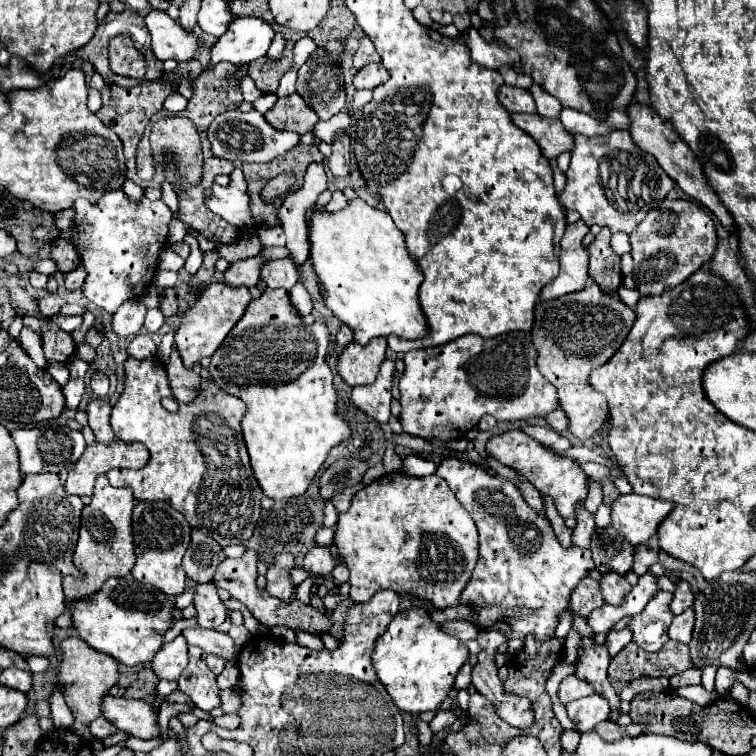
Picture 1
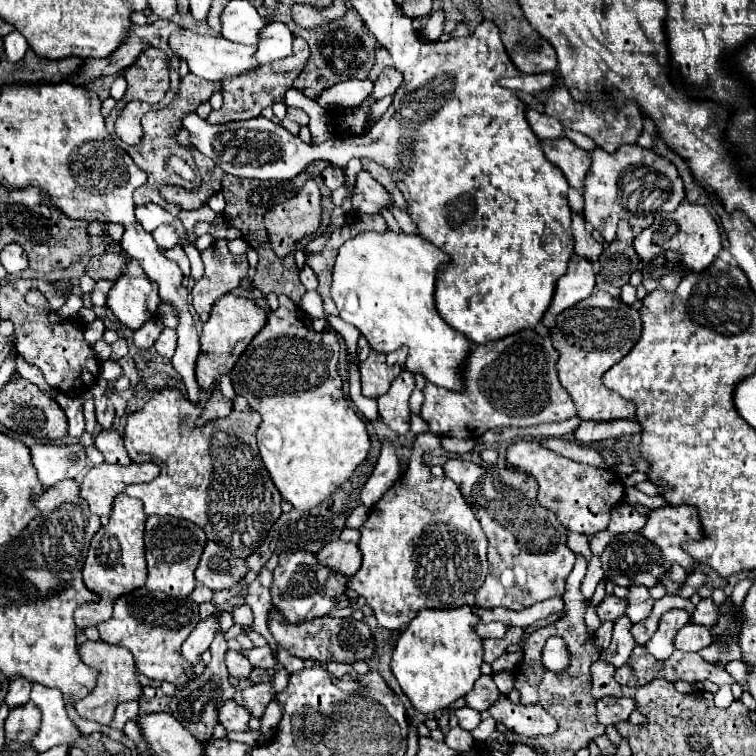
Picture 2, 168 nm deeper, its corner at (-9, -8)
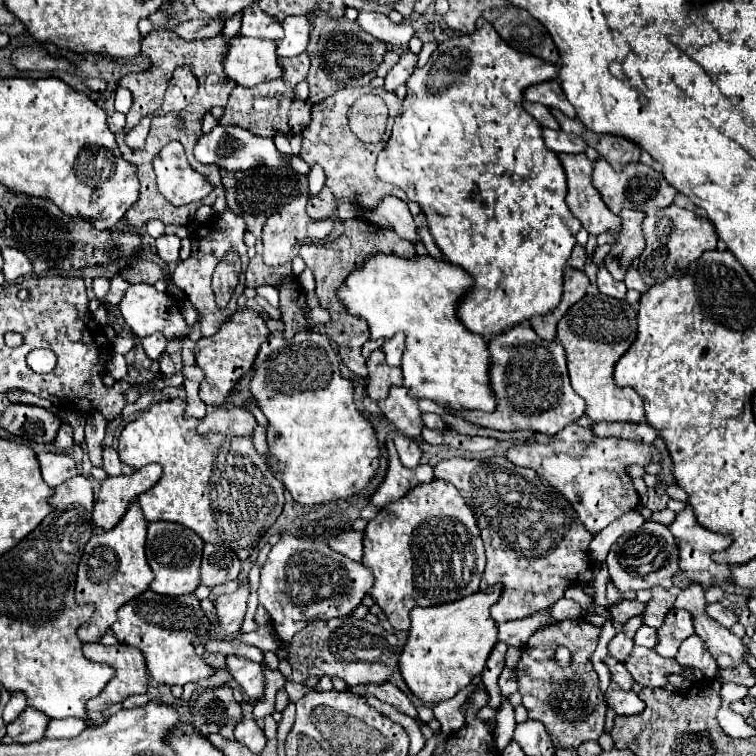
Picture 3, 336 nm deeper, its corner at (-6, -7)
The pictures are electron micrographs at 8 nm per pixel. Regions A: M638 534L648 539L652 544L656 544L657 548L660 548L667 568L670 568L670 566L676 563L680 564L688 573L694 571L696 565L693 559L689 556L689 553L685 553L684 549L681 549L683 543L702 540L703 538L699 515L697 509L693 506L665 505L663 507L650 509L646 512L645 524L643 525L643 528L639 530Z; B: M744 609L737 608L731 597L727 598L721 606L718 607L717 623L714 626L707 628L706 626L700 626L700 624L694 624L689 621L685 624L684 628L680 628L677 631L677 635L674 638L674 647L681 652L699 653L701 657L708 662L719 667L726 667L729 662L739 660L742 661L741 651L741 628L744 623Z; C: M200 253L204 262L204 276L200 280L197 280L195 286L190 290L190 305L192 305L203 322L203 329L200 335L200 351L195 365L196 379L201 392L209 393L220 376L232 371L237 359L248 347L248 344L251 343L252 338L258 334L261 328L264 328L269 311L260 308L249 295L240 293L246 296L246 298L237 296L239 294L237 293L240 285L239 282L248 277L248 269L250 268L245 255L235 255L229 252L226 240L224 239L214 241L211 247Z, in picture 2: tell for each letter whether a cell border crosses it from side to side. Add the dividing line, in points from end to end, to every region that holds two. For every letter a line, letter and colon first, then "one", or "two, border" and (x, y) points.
A: one
B: two, border (709, 628), (711, 642), (699, 652)
C: two, border (236, 292), (224, 293), (211, 306), (208, 317), (203, 323)

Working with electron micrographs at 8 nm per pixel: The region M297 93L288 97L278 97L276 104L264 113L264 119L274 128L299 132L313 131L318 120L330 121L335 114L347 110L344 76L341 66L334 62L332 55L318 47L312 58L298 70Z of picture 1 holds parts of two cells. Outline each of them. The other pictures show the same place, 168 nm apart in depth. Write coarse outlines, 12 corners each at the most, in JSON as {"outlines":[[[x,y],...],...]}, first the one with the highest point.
{"outlines":[[[318,47],[297,93],[319,120],[346,112],[343,71]],[[298,93],[263,115],[274,128],[313,131],[316,112]]]}

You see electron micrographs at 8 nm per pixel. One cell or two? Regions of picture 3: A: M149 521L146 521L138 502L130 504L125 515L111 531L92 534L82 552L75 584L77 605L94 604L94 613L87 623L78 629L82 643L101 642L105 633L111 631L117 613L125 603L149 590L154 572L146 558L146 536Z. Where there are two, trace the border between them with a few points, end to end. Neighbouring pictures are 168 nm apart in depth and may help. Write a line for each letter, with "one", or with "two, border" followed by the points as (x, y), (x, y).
A: one

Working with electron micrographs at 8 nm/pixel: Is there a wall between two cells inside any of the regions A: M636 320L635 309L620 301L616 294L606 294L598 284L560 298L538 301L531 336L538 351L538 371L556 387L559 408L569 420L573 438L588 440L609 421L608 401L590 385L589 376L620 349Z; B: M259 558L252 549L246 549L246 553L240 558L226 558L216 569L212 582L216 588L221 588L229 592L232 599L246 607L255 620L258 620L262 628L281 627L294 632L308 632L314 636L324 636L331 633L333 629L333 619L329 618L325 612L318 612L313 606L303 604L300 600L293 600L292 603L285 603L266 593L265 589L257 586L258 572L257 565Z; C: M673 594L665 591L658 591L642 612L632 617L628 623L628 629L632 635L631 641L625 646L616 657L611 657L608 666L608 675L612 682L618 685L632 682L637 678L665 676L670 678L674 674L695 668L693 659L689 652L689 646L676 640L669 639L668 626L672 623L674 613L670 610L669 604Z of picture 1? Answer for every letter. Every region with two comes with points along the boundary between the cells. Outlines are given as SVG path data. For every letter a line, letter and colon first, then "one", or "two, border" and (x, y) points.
A: one
B: one
C: two, border (668, 638), (657, 651), (652, 652), (646, 652), (636, 643), (630, 641)

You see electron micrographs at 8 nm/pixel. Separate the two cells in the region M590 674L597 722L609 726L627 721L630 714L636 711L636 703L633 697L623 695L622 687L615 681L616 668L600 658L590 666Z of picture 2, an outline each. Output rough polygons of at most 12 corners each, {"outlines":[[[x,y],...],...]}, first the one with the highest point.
{"outlines":[[[597,659],[590,666],[595,700],[623,696],[616,668]],[[607,696],[596,700],[602,726],[627,721],[636,711],[632,697]]]}

